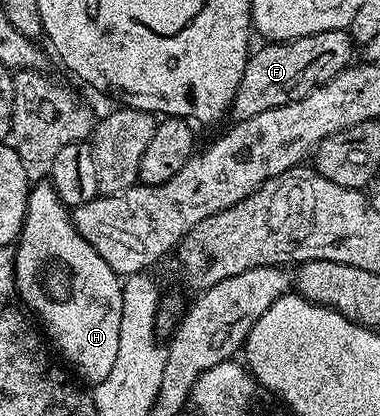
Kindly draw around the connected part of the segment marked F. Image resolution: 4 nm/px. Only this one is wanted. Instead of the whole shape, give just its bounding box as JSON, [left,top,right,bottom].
[228,29,355,122]

